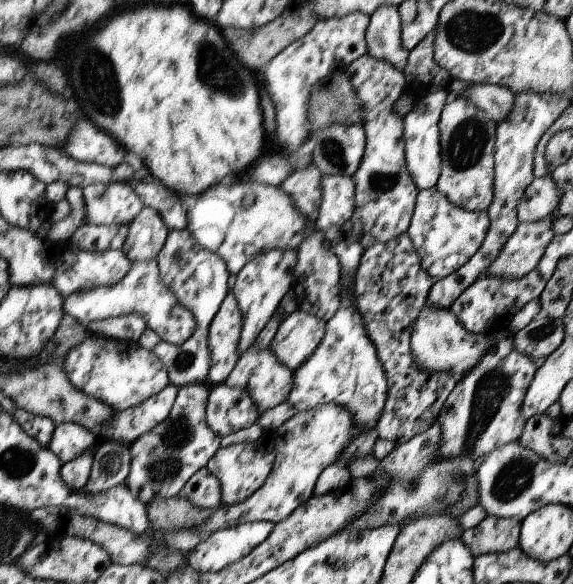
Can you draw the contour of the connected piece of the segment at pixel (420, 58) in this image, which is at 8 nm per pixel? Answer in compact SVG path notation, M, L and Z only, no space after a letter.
M431 30L413 50L410 50L407 66L403 70L407 90L417 97L441 89L449 90L453 79L450 72L441 68L435 60L435 35L435 30Z

